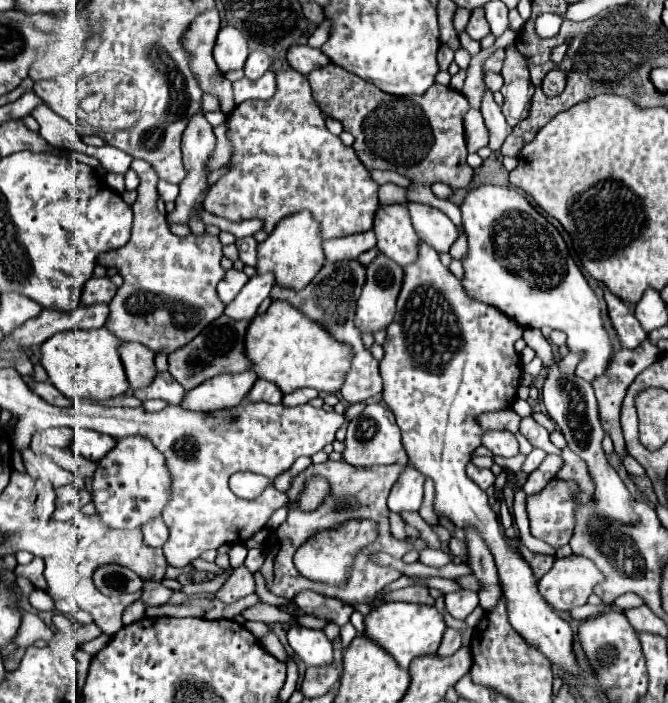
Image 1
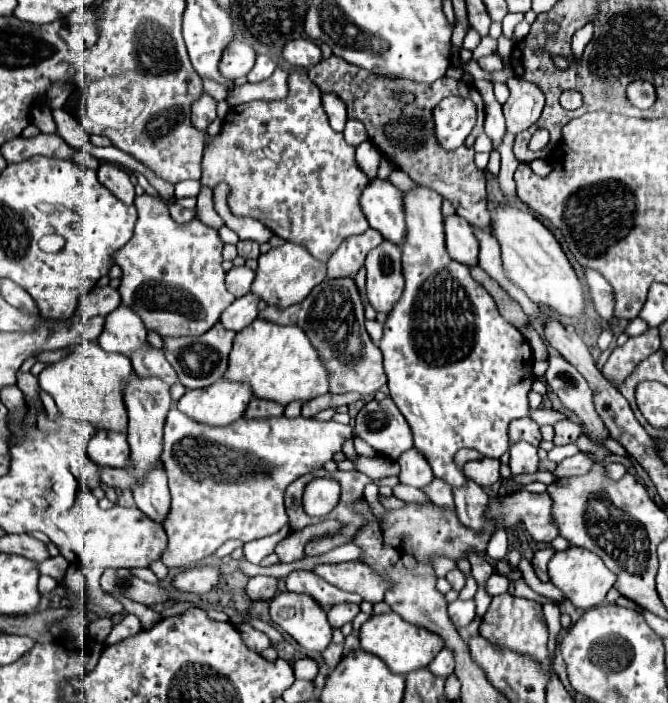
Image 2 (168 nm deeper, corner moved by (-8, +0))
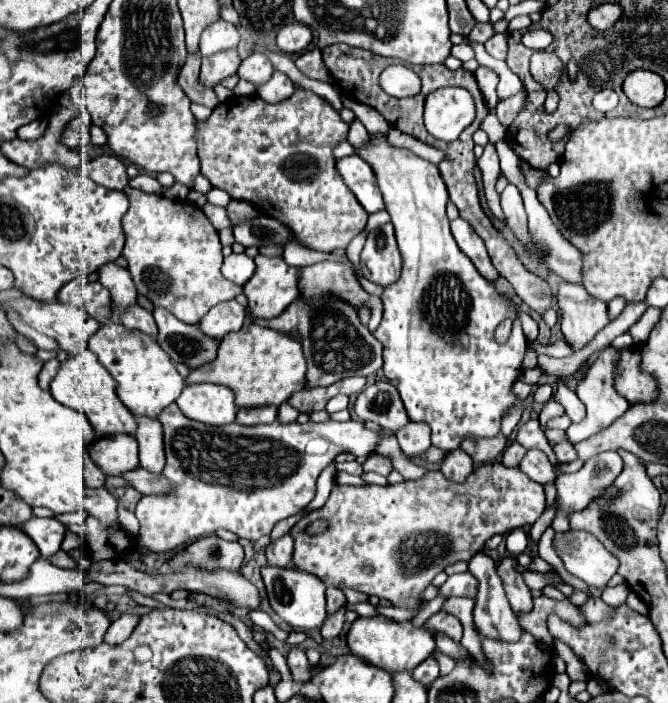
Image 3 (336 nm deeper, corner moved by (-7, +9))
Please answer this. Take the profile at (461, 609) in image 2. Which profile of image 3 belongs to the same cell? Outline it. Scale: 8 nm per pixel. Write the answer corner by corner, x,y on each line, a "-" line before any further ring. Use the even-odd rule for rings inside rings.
439,611
439,613
431,615
429,621
425,623
425,627
429,631
443,631
445,635
453,637
453,641
461,641
461,635
463,635
461,621
455,615
447,613
447,611

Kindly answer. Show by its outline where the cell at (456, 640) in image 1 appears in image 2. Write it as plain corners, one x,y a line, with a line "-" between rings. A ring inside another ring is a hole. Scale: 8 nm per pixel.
442,650
428,666
428,670
434,674
434,676
450,676
454,672
454,656
450,650

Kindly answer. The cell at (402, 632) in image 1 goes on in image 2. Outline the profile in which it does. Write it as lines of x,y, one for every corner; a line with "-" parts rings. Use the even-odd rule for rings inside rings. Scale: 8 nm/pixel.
396,612
372,616
360,628
360,648
378,656
392,674
408,674
412,670
426,668
436,658
438,650
442,650
442,646
444,646
444,642
440,636
436,636
420,626
408,624

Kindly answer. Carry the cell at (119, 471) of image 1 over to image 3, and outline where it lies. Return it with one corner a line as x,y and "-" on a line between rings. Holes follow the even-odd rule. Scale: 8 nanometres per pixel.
101,325
101,329
91,335
89,349
117,381
119,399
137,419
157,419
165,405
171,405
185,387
185,381
177,373
173,361
169,361
169,355
159,349
157,341
141,333
133,333
123,325

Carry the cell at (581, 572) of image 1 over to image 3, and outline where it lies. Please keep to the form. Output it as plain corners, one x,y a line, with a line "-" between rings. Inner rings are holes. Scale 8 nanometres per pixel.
587,531
557,533
553,537
553,549
571,575
595,589
605,589
619,567
619,561

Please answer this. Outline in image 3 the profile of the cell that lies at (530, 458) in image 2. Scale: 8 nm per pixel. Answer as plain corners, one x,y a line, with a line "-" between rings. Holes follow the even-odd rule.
529,449
523,457
523,461
519,463
519,469
541,485
555,481
555,471
553,471
551,461
547,459
545,453
539,453
539,449

